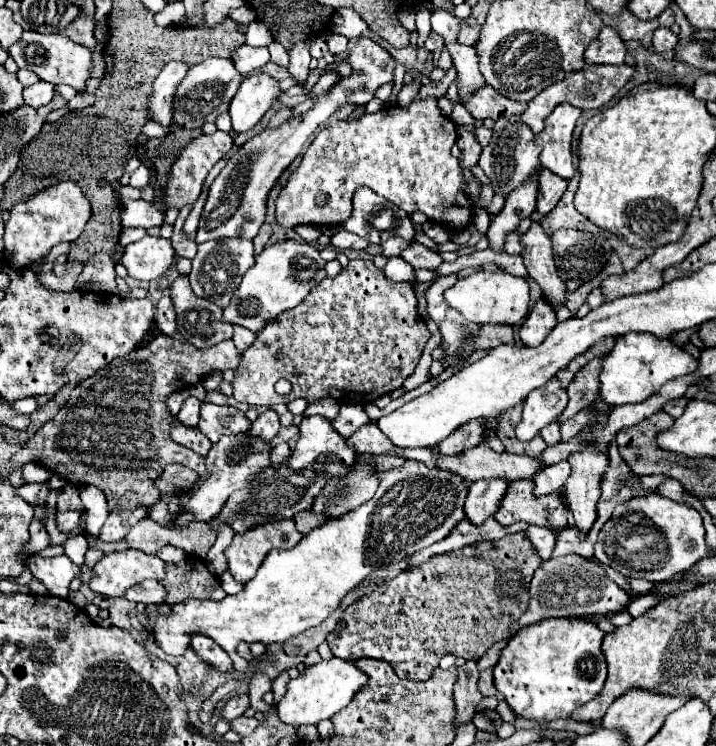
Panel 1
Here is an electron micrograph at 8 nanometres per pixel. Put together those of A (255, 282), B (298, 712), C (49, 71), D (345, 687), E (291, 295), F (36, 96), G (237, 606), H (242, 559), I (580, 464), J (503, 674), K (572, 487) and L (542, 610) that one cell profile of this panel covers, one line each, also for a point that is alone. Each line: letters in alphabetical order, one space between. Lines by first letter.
A E
B D
C
F
G
H
I K
J
L

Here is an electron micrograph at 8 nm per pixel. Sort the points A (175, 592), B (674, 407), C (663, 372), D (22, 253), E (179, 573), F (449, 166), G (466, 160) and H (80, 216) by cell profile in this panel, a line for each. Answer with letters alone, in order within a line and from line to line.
A E
B
C
D H
F
G

